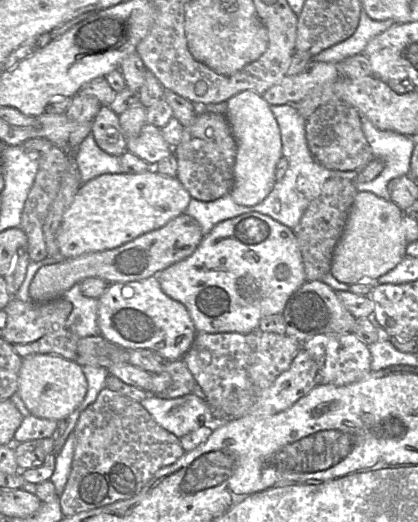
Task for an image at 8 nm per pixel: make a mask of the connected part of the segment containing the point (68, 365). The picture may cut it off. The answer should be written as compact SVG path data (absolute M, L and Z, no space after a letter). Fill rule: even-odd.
M33 354L23 358L17 393L33 416L66 420L82 403L87 390L87 379L77 362L56 354Z

